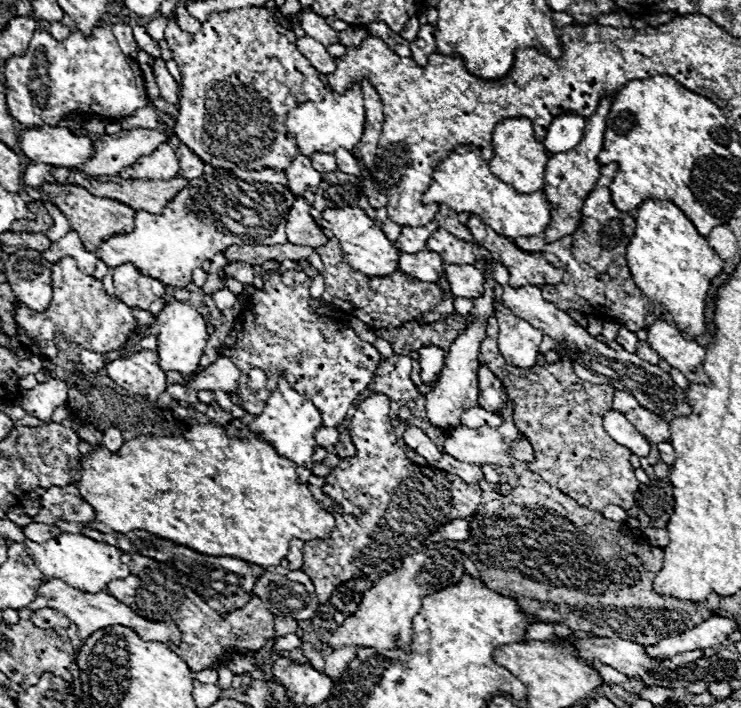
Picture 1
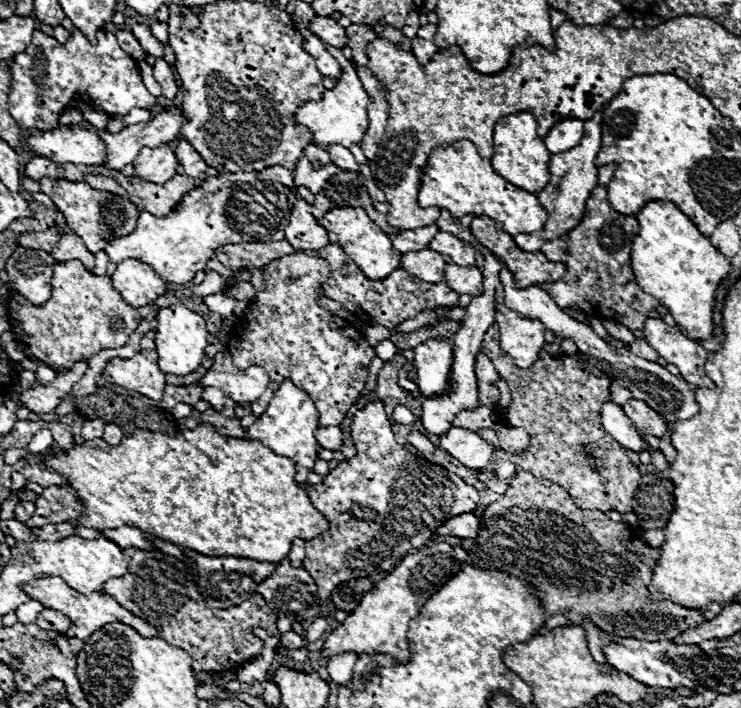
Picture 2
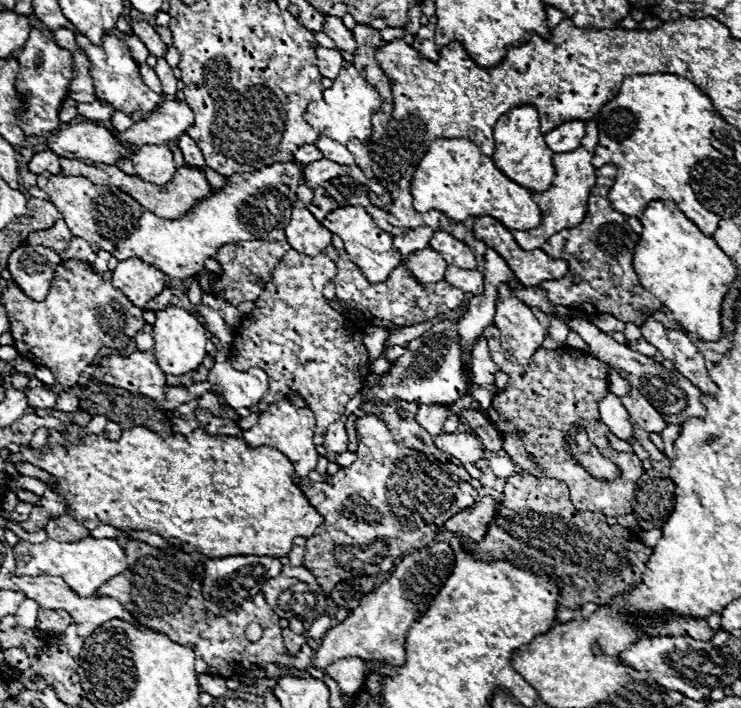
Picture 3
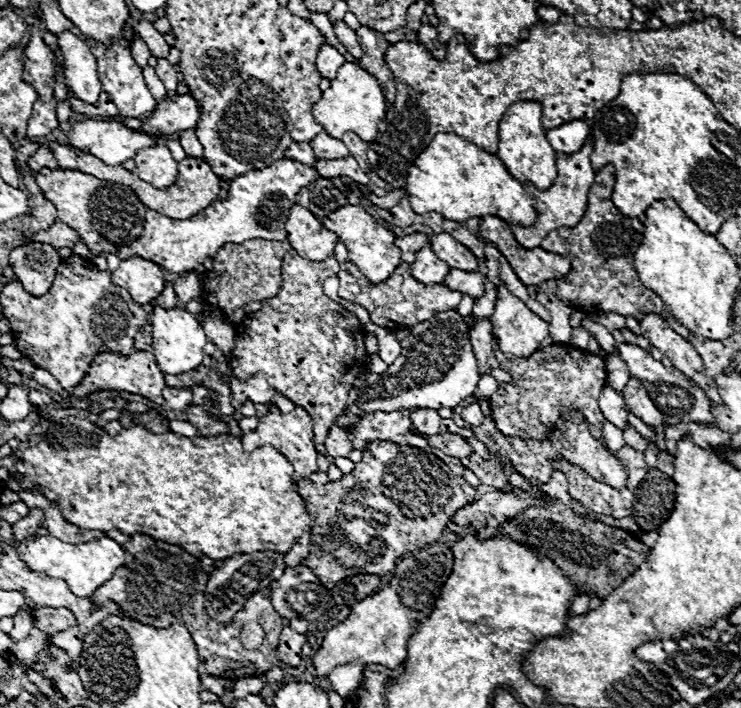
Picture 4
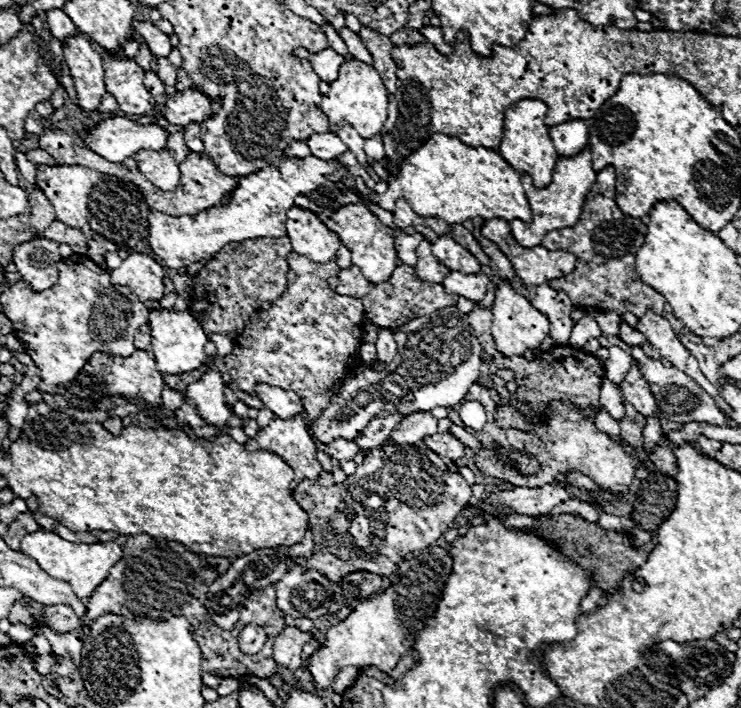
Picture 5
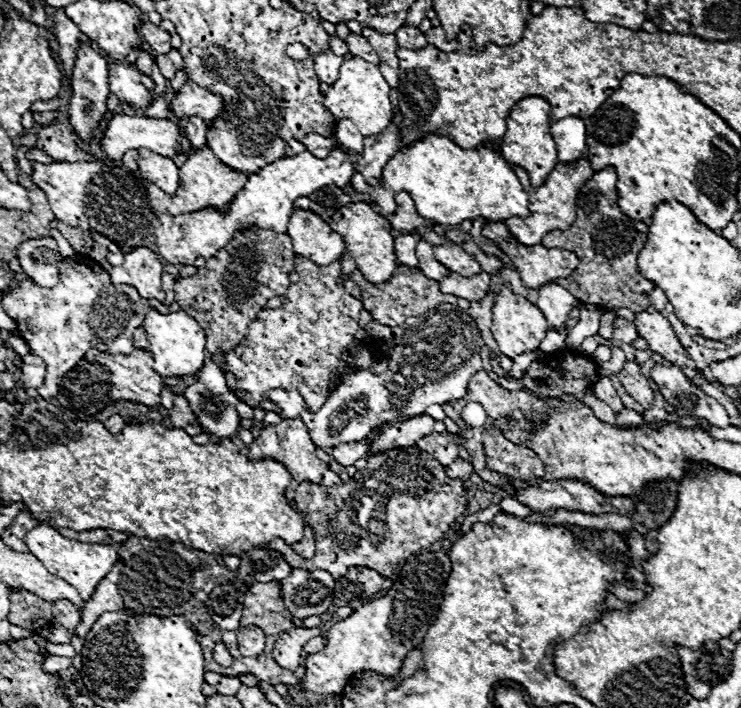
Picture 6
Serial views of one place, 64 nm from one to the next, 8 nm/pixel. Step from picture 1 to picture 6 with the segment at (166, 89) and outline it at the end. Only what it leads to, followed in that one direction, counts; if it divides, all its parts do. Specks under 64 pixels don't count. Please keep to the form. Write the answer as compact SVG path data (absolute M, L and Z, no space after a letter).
M164 54L164 56L156 56L156 64L158 64L158 68L160 68L160 72L162 72L162 76L164 78L168 78L168 80L172 80L174 78L174 74L176 74L176 68L174 68L174 64L172 64L172 60Z

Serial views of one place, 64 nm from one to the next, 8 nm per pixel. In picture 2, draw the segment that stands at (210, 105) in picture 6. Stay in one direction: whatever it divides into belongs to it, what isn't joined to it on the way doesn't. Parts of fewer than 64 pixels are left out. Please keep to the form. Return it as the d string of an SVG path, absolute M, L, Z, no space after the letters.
M166 106L148 122L132 124L116 134L102 132L102 138L108 146L108 160L104 162L104 166L110 170L122 170L138 156L144 146L154 148L176 140L184 122L186 116L182 108Z

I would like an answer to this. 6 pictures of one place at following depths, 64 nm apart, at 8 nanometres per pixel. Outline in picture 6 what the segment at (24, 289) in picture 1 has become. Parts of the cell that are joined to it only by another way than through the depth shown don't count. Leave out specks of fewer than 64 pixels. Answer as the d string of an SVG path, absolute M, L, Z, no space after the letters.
M36 238L20 244L18 262L22 270L40 286L52 288L58 282L58 264L64 260L54 238Z

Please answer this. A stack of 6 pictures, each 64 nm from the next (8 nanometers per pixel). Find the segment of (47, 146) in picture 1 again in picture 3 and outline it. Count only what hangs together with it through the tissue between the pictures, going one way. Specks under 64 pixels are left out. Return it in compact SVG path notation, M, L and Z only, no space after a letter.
M82 122L58 134L52 134L48 140L48 148L58 156L80 160L88 158L92 162L112 166L128 156L128 152L132 150L132 144L118 142L116 134L118 132L114 128L106 128L98 122Z

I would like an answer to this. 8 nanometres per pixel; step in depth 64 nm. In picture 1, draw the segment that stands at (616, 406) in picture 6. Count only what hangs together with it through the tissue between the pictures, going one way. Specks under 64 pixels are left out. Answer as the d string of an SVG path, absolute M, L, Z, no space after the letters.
M610 408L602 418L604 418L604 430L608 432L610 438L614 438L618 444L632 450L636 456L648 456L650 454L648 440L626 420L624 414Z

